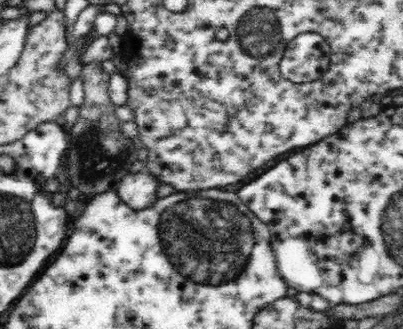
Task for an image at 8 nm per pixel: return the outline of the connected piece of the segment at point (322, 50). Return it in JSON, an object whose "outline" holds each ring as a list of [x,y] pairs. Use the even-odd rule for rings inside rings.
{"outline":[[[301,33],[283,48],[279,74],[295,84],[315,82],[330,67],[331,53],[319,33]]]}

